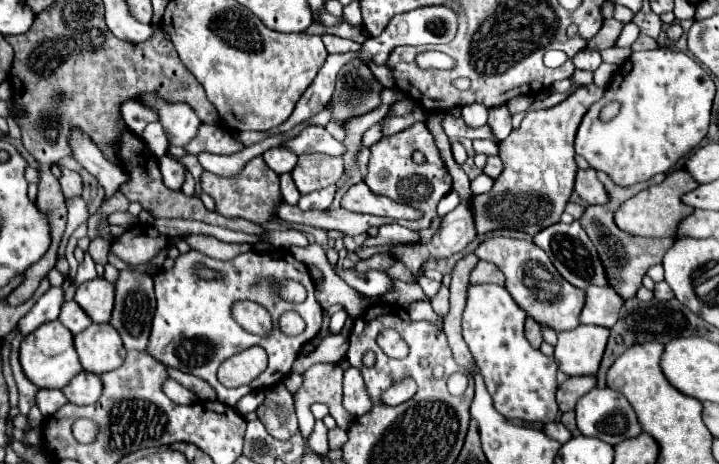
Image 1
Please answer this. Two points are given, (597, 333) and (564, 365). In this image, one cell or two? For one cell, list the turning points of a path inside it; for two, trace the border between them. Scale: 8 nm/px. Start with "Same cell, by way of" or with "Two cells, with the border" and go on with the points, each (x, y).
Same cell, by way of (583, 349)

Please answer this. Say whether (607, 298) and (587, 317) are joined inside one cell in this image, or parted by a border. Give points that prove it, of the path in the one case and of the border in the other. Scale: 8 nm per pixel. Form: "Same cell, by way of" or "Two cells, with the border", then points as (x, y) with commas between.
Same cell, by way of (599, 310)

